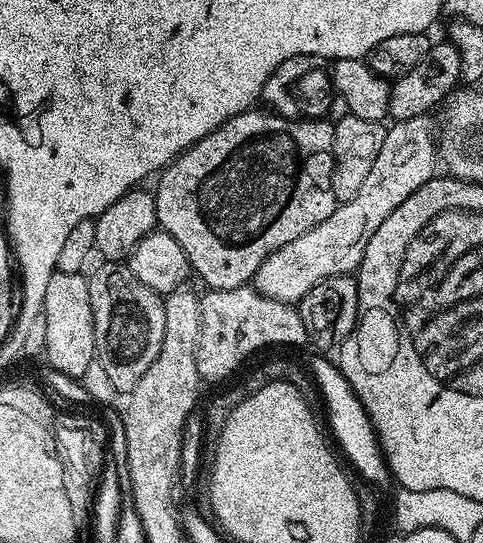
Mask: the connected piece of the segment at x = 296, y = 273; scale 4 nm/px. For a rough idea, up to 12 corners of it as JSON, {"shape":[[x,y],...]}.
{"shape":[[430,115],[386,127],[360,193],[256,269],[297,305],[357,272],[372,233],[435,178]]}

